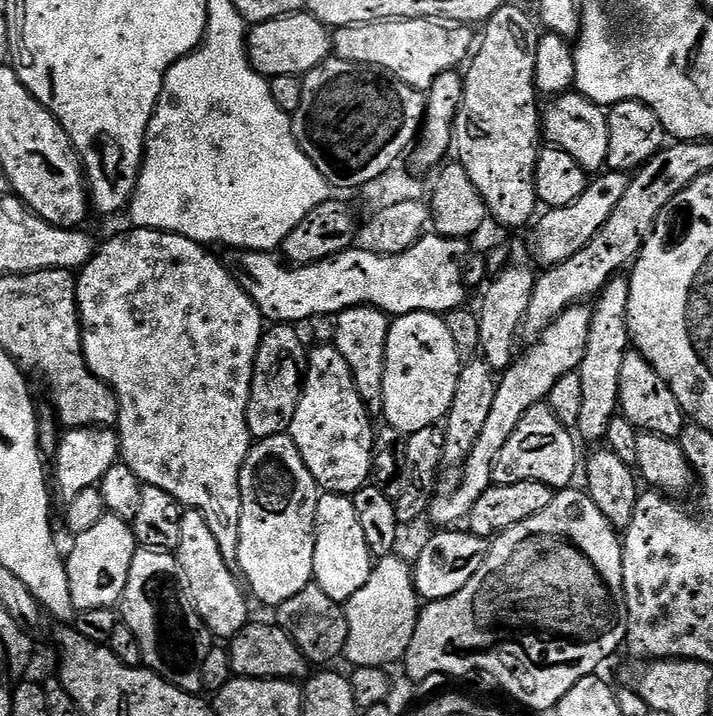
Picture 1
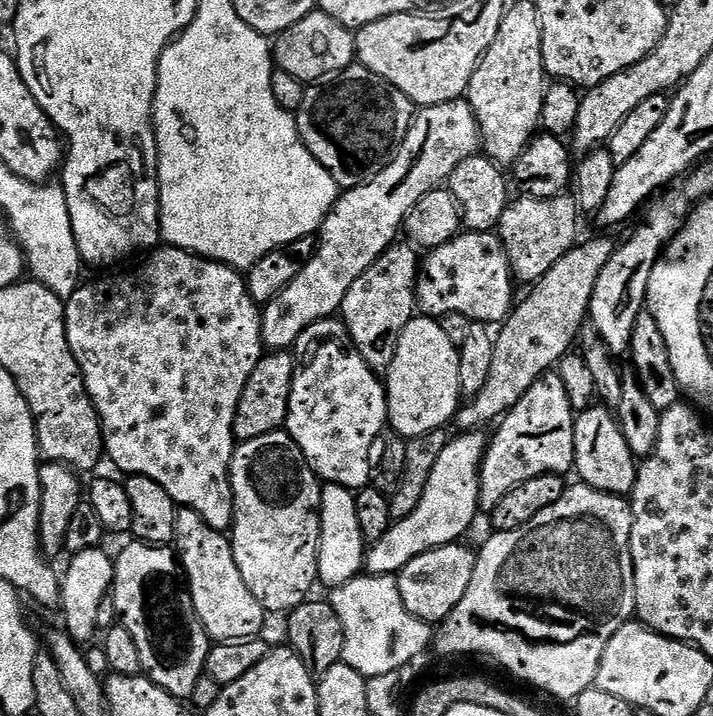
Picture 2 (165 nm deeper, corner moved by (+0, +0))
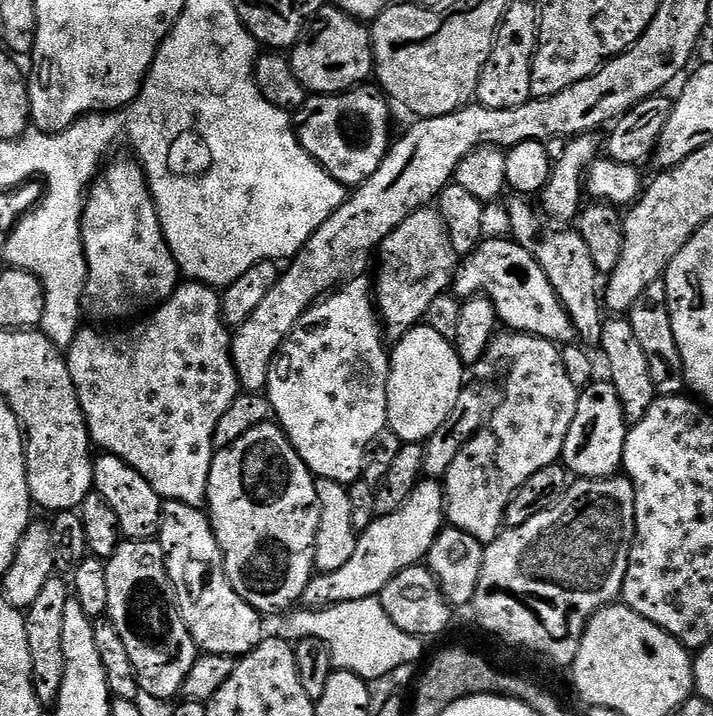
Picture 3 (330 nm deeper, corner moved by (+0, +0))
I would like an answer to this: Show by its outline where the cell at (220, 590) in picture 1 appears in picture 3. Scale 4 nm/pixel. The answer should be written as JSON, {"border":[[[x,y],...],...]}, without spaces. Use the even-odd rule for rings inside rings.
{"border":[[[181,500],[167,501],[164,516],[160,519],[158,539],[164,547],[169,569],[180,568],[179,583],[187,599],[188,596],[192,599],[190,623],[197,641],[201,645],[208,644],[204,646],[213,652],[233,654],[243,654],[258,647],[266,636],[264,620],[260,617],[259,610],[251,604],[253,601],[229,576],[228,569],[224,566],[224,552],[220,549],[209,513],[203,507],[183,504]]]}

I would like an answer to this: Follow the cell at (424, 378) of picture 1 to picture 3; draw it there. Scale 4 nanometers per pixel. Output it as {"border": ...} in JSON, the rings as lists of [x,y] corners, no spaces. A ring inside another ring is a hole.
{"border":[[[417,326],[395,341],[396,349],[390,352],[388,365],[388,422],[391,431],[406,444],[427,442],[446,422],[450,410],[454,410],[454,402],[458,402],[458,394],[466,387],[464,372],[466,365],[460,361],[456,353],[456,345],[451,339],[438,330],[427,326]]]}

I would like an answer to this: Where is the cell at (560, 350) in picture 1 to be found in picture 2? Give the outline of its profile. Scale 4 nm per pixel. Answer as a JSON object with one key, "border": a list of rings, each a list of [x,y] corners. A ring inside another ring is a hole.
{"border":[[[483,431],[460,432],[448,441],[446,450],[438,457],[430,482],[414,514],[395,521],[382,539],[367,549],[364,568],[369,576],[396,576],[414,558],[435,548],[457,543],[468,532],[480,512],[480,463],[488,449],[489,437]]]}

